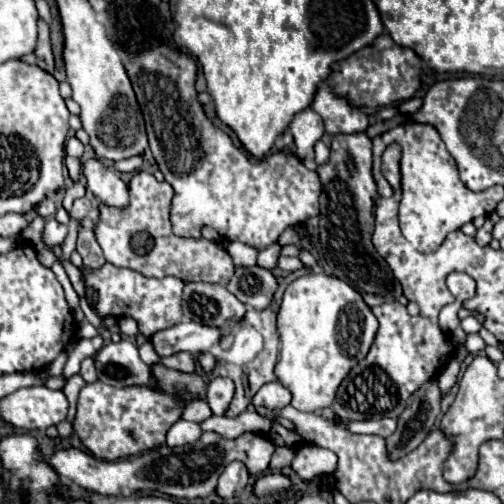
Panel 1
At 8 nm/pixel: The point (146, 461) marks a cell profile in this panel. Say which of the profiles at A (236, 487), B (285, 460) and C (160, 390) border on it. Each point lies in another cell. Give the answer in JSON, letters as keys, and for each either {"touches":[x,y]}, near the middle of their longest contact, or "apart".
{"A":{"touches":[227,464]},"B":{"touches":[270,457]},"C":{"touches":[124,458]}}

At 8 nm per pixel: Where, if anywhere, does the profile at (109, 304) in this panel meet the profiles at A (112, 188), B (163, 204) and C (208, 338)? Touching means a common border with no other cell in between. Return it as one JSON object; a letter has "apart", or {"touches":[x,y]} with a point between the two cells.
{"A":"apart","B":{"touches":[146,275]},"C":{"touches":[165,328]}}

